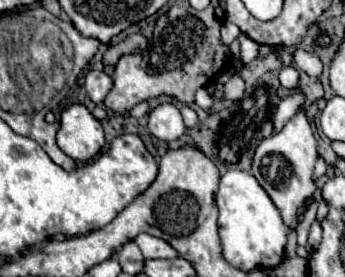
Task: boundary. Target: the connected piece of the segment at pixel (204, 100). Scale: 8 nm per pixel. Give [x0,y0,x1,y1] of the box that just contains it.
[195,89,215,113]

